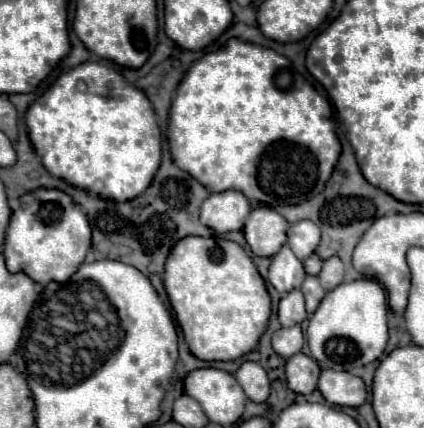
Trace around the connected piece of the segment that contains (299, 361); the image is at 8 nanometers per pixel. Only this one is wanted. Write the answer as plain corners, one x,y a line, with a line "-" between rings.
303,353
289,357
287,365
285,365
285,377
287,377
289,389
295,393
301,393
301,395
313,393
313,389
317,387
319,371
321,371
319,365

